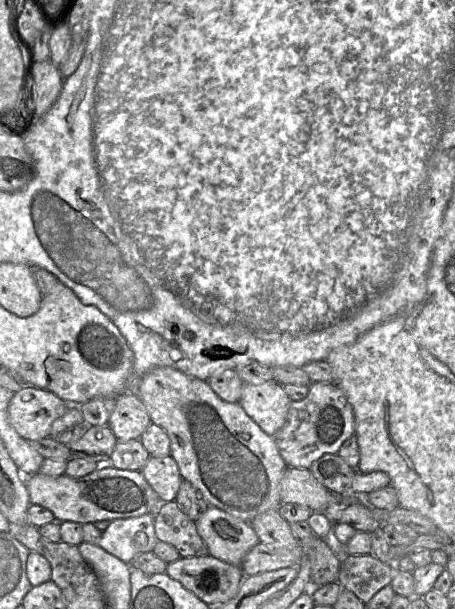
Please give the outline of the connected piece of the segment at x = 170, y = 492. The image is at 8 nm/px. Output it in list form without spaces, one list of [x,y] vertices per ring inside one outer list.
[[[150,456],[141,473],[158,494],[162,503],[174,501],[182,477],[176,461],[170,456]]]

